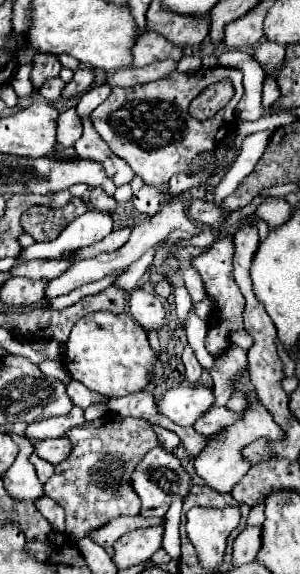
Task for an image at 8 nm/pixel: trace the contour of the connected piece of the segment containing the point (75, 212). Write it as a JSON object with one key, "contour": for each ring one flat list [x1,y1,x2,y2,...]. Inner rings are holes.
{"contour":[[71,199,65,207,59,209,35,205,21,215,21,225,35,241,51,241,83,211,87,211,87,207,81,199]]}

